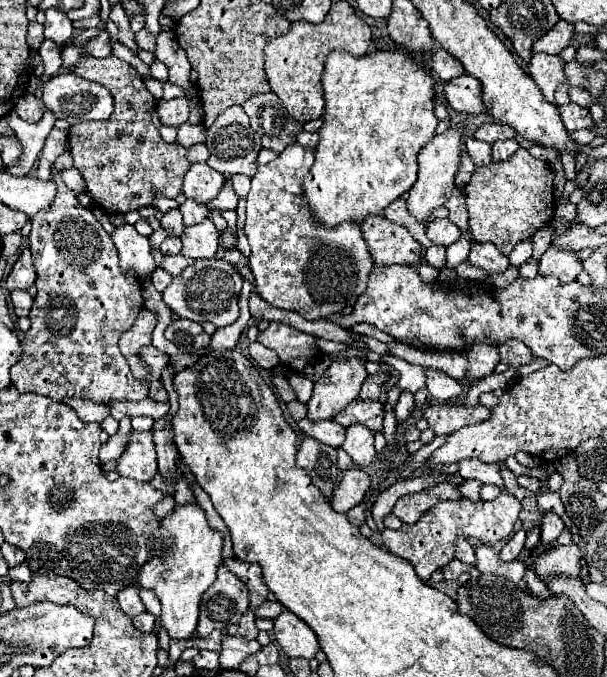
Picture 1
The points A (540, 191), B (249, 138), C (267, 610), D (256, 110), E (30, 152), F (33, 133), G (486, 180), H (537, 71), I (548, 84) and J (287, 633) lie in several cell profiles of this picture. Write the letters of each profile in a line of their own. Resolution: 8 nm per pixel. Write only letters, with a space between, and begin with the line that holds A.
A G
B
C
D
E F
H I
J

